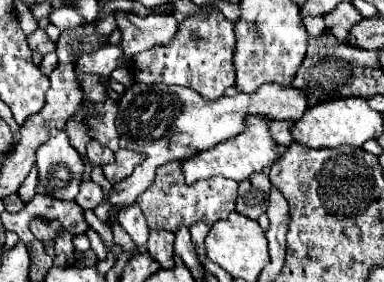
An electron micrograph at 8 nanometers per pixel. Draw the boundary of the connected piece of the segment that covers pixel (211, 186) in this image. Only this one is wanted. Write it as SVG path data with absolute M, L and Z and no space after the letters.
M176 160L176 162L160 166L156 170L154 184L138 198L138 206L142 208L150 228L176 232L180 226L192 226L196 222L204 222L212 226L218 220L226 218L236 206L236 194L238 194L236 182L228 178L210 178L210 180L200 180L188 186L180 170L182 162L184 160Z

